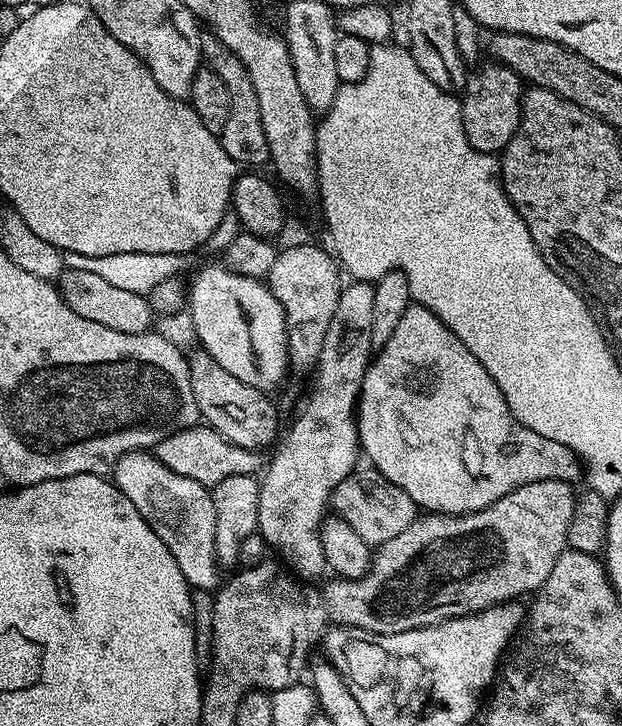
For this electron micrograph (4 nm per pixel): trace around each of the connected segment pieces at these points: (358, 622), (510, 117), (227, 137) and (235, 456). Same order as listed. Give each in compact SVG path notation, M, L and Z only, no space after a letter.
M567 480L530 482L526 486L518 486L518 490L514 490L510 494L498 498L498 502L465 516L447 516L441 512L417 515L416 520L410 522L410 526L406 526L406 530L402 530L402 534L390 538L390 542L379 545L373 551L372 564L368 567L368 573L365 576L357 580L332 578L332 581L325 586L324 608L328 611L329 618L337 625L346 628L361 628L367 632L389 636L390 634L402 634L406 630L415 628L428 628L431 624L443 624L444 621L453 620L456 616L475 616L477 612L493 608L495 604L515 601L520 598L516 596L522 595L523 592L535 593L536 589L542 586L542 582L546 582L546 578L550 578L550 570L554 570L554 562L558 562L558 558L568 548L570 518L574 514L577 498L577 493L572 492L572 488L573 485Z
M499 62L481 63L476 73L464 81L460 109L462 126L470 146L479 152L503 153L504 147L514 138L520 125L520 105L526 91L525 81L520 75Z
M211 34L201 35L200 50L203 63L212 68L214 74L218 74L218 78L222 78L222 82L226 82L226 90L230 90L230 118L226 118L226 130L218 133L221 146L226 150L228 157L234 158L237 166L243 166L243 164L267 165L269 163L269 154L266 130L262 130L262 110L258 110L258 94L254 94L254 82L250 82L250 74L246 74L246 66L217 36Z
M207 426L183 428L180 432L162 438L162 442L156 444L154 454L162 466L170 466L174 474L182 474L182 478L194 478L194 482L209 490L222 482L222 478L230 478L234 474L256 476L266 464L265 457L260 457L263 455L257 449L234 446L234 442Z

